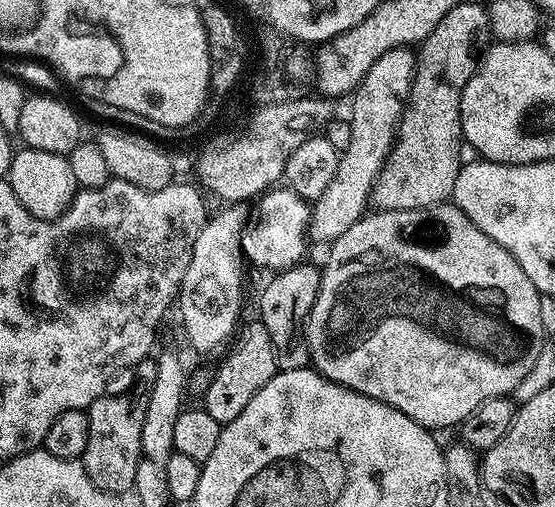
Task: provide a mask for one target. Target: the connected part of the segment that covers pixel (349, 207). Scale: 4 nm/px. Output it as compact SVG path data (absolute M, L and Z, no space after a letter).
M410 48L390 49L369 67L363 82L353 94L355 102L351 105L349 120L351 138L346 153L339 158L337 175L333 183L325 189L325 195L313 203L311 225L313 237L324 243L336 241L353 223L364 216L375 191L375 181L391 154L391 146L399 131L399 121L403 118L405 101L411 94L411 84L415 81L417 57Z

